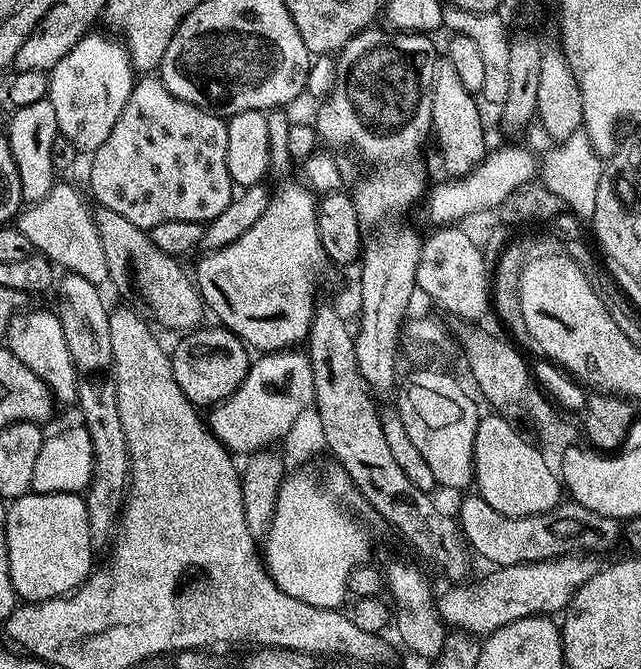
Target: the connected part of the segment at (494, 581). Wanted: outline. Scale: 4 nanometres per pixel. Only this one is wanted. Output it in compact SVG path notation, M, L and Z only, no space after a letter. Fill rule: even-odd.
M573 554L533 564L497 567L474 584L470 584L471 582L456 584L450 586L442 596L440 594L436 600L438 615L447 627L473 636L484 636L522 617L563 613L568 603L572 601L573 594L598 571L596 560L597 557L592 554Z

